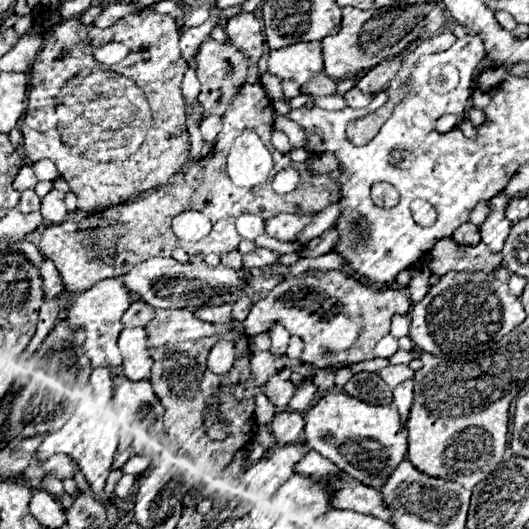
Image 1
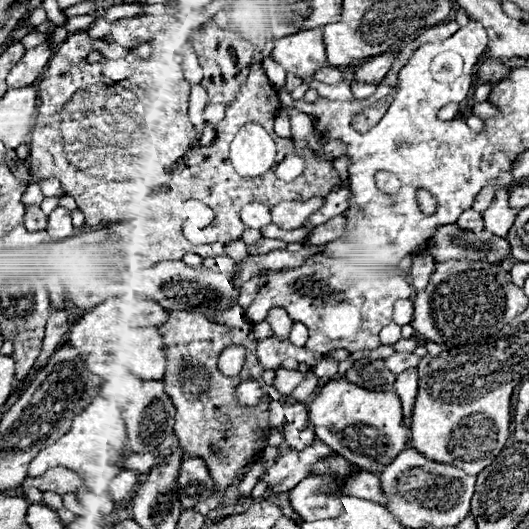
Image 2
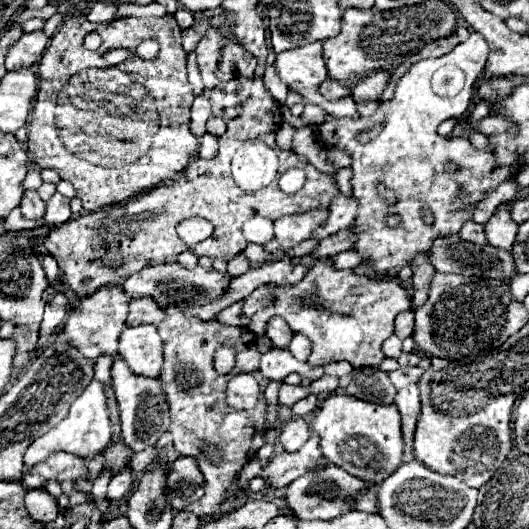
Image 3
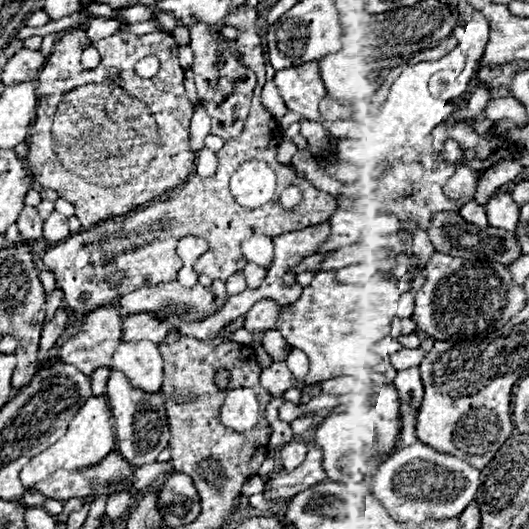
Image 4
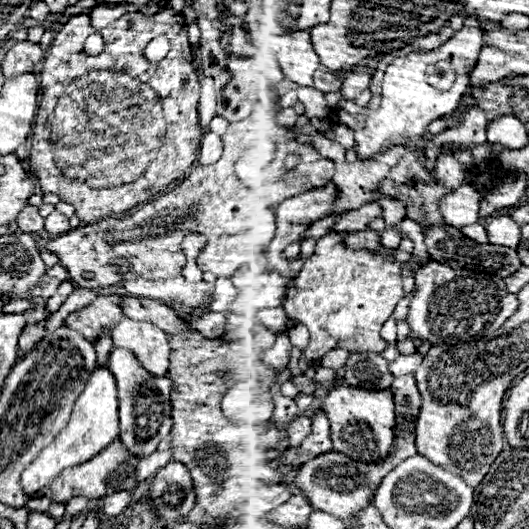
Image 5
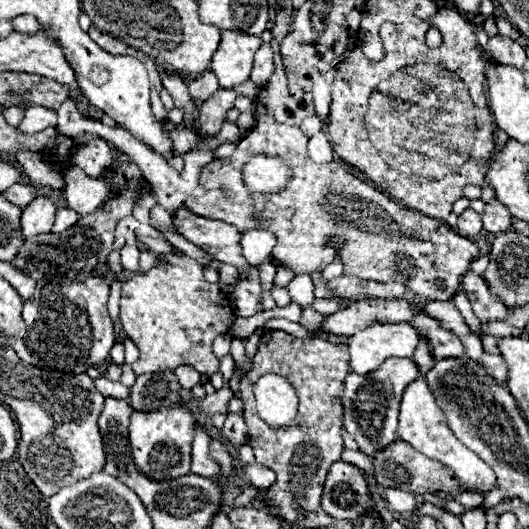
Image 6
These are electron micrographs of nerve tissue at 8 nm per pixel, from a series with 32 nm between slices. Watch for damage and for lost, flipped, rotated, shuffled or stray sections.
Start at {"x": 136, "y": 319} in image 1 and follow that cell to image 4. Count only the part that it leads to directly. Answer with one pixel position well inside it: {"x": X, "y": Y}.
{"x": 137, "y": 328}

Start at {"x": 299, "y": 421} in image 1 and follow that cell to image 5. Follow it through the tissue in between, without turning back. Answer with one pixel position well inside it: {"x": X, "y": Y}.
{"x": 300, "y": 427}

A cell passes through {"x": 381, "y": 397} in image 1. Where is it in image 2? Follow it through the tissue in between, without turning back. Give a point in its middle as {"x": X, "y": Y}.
{"x": 369, "y": 373}

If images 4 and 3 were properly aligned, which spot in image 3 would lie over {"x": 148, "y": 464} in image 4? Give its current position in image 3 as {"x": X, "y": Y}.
{"x": 149, "y": 446}

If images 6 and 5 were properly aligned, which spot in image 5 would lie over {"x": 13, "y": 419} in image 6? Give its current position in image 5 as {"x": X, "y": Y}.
{"x": 506, "y": 395}

